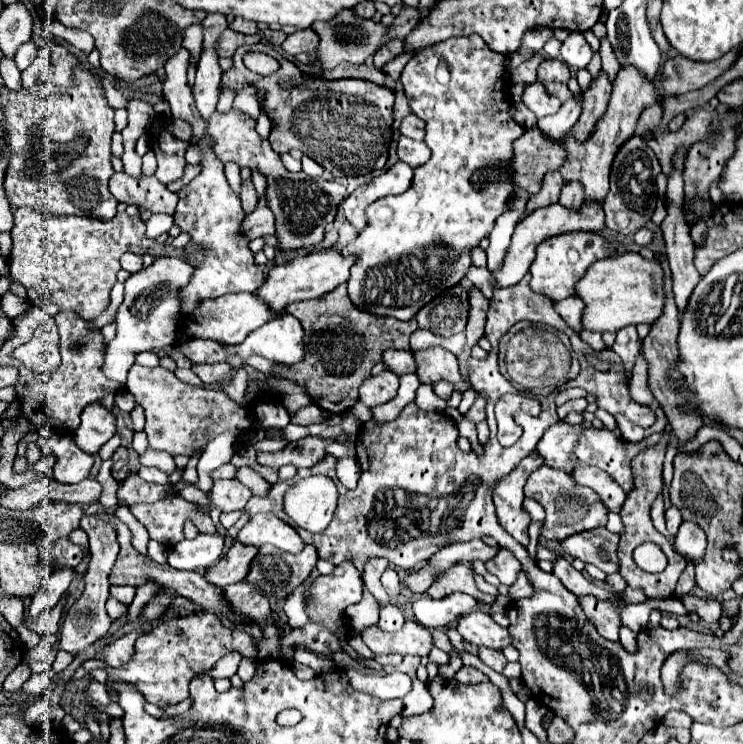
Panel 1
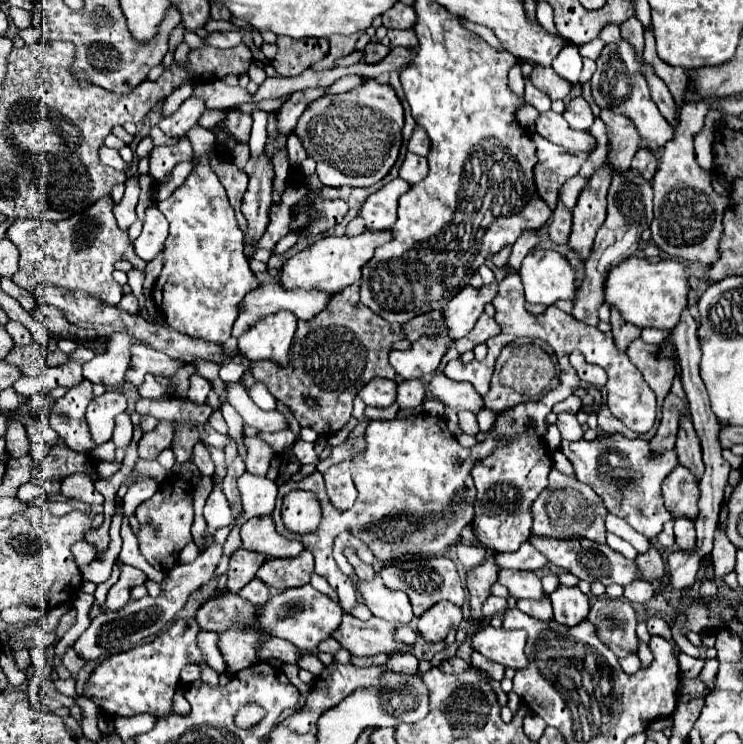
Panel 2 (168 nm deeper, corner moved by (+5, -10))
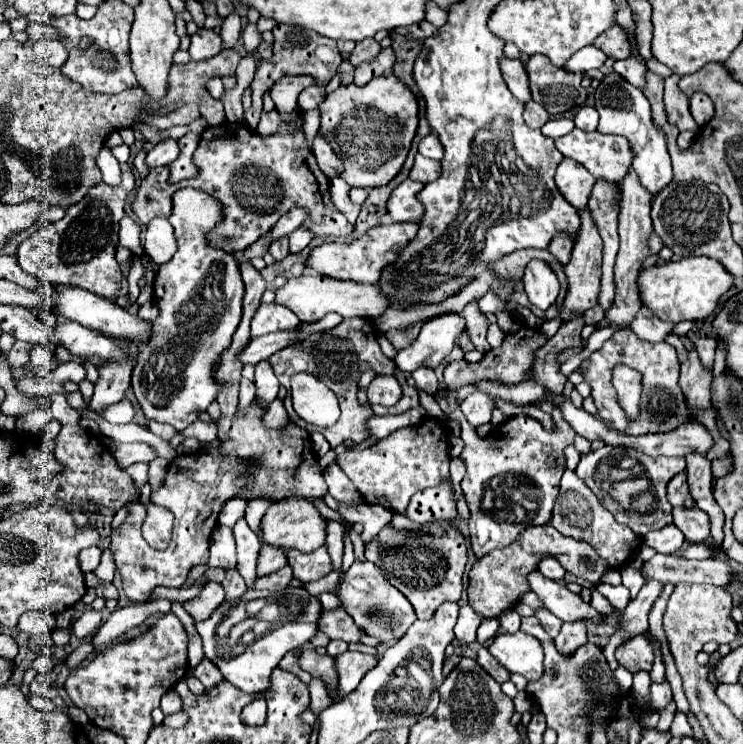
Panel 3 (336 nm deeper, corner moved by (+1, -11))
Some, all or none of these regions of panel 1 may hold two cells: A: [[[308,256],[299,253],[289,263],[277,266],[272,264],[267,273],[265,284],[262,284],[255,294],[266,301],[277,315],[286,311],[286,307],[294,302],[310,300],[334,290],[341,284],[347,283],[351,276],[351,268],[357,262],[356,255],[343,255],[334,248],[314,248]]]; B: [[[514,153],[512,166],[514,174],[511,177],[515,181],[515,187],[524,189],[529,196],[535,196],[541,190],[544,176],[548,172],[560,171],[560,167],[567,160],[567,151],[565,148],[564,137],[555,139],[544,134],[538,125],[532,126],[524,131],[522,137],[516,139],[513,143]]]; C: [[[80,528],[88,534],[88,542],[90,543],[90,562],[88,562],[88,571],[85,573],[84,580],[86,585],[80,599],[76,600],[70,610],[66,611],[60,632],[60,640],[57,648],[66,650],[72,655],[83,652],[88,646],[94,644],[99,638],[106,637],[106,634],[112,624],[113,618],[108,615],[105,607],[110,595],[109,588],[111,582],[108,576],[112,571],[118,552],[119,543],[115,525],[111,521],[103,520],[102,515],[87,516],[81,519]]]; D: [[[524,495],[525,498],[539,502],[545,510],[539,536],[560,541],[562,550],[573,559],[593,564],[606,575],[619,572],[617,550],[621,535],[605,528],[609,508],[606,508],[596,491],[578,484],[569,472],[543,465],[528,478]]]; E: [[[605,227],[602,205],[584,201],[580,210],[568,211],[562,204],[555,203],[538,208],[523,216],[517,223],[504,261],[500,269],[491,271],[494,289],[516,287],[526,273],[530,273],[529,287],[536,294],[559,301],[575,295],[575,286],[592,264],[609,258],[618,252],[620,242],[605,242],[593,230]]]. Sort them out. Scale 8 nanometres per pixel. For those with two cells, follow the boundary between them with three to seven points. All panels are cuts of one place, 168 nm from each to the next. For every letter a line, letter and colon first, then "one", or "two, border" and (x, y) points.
A: one
B: one
C: one
D: two, border (604, 527), (599, 526), (585, 529), (569, 535), (560, 541)
E: two, border (592, 232), (565, 231), (544, 239), (534, 250), (529, 272)

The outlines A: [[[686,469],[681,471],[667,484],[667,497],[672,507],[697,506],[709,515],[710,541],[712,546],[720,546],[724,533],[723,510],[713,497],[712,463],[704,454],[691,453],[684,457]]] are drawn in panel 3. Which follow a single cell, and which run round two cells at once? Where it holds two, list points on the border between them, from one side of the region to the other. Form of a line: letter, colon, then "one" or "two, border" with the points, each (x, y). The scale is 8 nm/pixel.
A: two, border (684, 470), (690, 495), (696, 505)

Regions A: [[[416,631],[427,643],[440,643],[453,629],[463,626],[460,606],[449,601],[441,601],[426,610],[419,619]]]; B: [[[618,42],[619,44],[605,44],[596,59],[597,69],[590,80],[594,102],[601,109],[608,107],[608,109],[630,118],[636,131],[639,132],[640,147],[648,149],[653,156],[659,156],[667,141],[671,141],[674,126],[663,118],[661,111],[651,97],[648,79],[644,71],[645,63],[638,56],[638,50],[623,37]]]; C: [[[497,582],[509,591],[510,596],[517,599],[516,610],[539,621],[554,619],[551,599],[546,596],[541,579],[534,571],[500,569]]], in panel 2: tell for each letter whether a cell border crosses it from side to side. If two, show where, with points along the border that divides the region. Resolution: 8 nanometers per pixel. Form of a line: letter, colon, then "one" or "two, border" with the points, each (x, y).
A: one
B: one
C: two, border (545, 596), (519, 598), (517, 600)

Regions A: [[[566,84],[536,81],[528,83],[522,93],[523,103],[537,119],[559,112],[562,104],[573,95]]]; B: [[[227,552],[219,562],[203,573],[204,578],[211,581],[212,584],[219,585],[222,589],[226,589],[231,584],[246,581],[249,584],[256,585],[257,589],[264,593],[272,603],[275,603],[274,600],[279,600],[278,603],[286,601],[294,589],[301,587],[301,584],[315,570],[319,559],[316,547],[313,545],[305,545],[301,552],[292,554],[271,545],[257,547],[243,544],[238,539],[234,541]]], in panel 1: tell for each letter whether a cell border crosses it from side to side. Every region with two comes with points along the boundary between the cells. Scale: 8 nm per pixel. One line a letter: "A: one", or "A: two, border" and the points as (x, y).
A: two, border (543, 83), (544, 89), (549, 94), (563, 102)
B: two, border (259, 547), (244, 578), (245, 580)

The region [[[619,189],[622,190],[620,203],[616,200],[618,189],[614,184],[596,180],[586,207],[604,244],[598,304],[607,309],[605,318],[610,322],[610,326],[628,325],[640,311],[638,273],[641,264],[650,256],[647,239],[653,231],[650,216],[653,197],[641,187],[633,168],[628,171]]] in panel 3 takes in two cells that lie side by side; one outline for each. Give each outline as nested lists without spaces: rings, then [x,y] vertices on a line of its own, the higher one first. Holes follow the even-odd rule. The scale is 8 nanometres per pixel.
[[[633,168],[628,171],[622,186],[622,202],[618,215],[618,234],[620,246],[614,265],[614,300],[612,307],[607,309],[605,318],[610,322],[610,326],[628,325],[638,311],[640,311],[641,300],[639,296],[638,273],[641,264],[650,256],[647,239],[653,231],[653,223],[650,216],[652,207],[652,195],[648,194],[645,188],[641,187],[638,177]]]
[[[596,180],[586,209],[596,225],[604,244],[602,251],[601,290],[598,304],[610,309],[614,300],[614,265],[620,246],[618,215],[620,205],[616,200],[618,189],[605,180]]]

